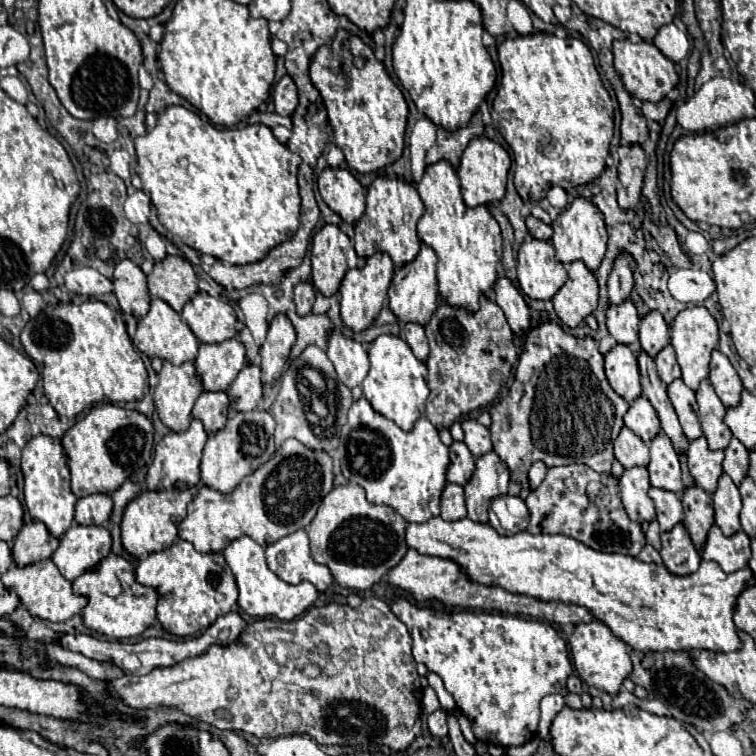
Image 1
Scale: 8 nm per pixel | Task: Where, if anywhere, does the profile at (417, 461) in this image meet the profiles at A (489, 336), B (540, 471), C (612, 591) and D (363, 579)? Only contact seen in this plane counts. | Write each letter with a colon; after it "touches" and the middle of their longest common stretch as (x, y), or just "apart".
A: touches (431, 422)
B: apart
C: touches (424, 522)
D: touches (377, 503)

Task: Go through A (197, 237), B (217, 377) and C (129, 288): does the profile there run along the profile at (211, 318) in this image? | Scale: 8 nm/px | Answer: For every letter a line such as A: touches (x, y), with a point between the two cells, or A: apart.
A: apart
B: touches (218, 342)
C: apart

